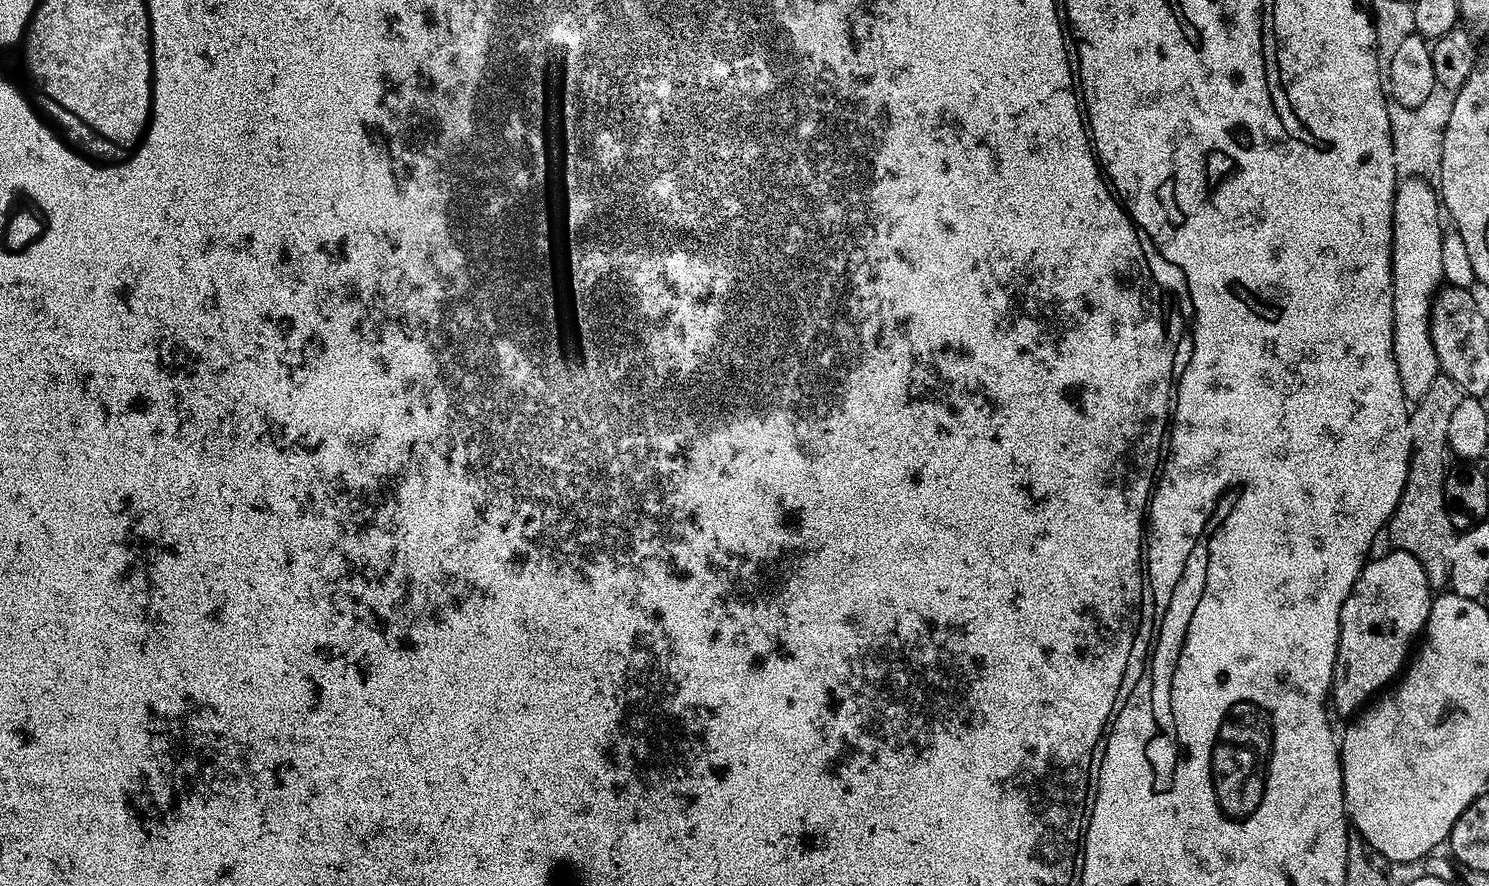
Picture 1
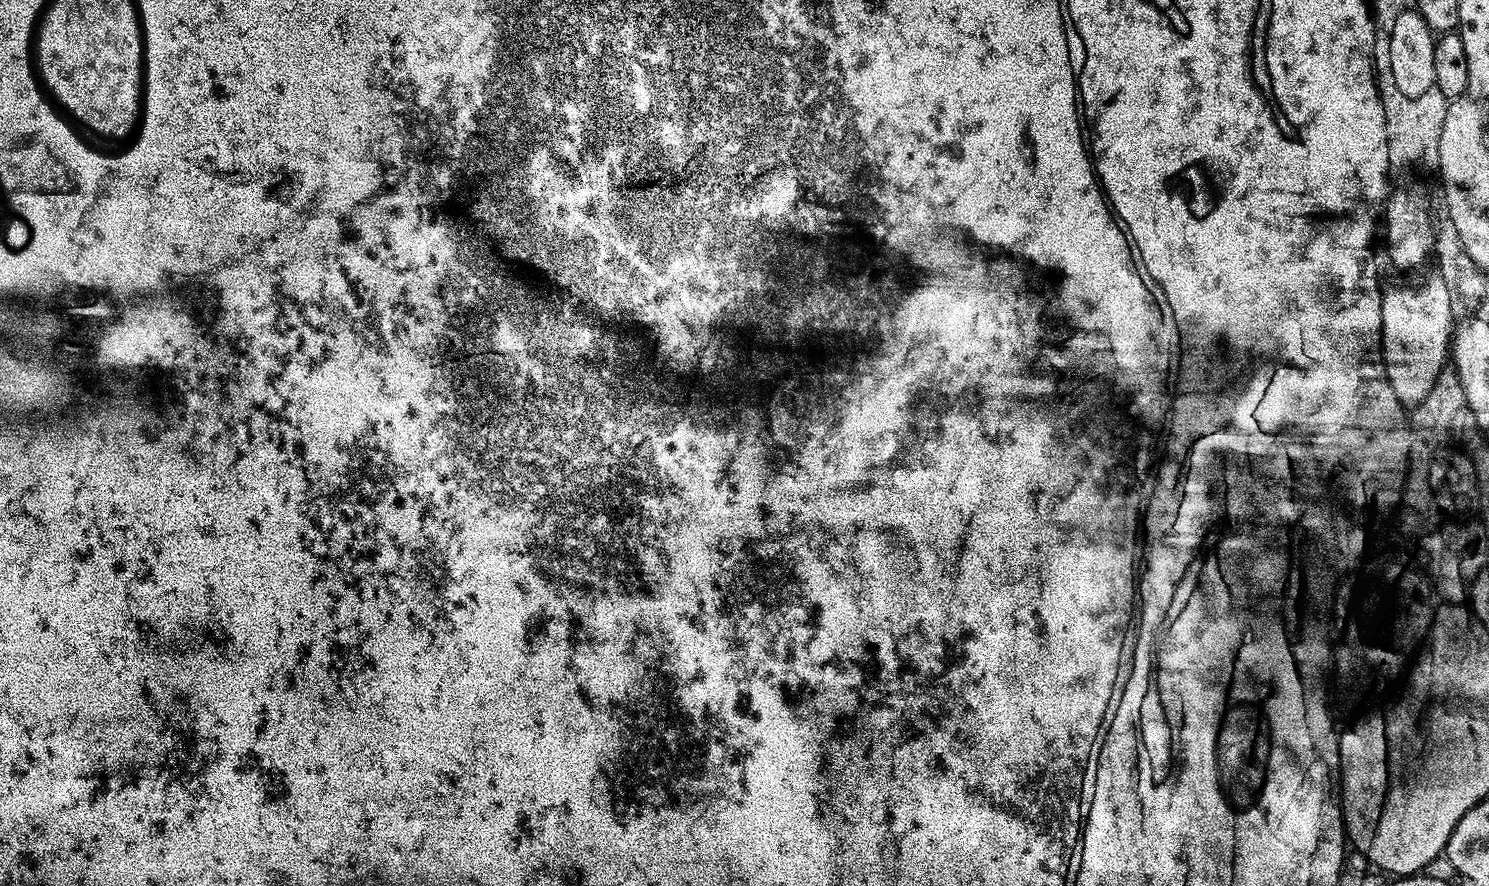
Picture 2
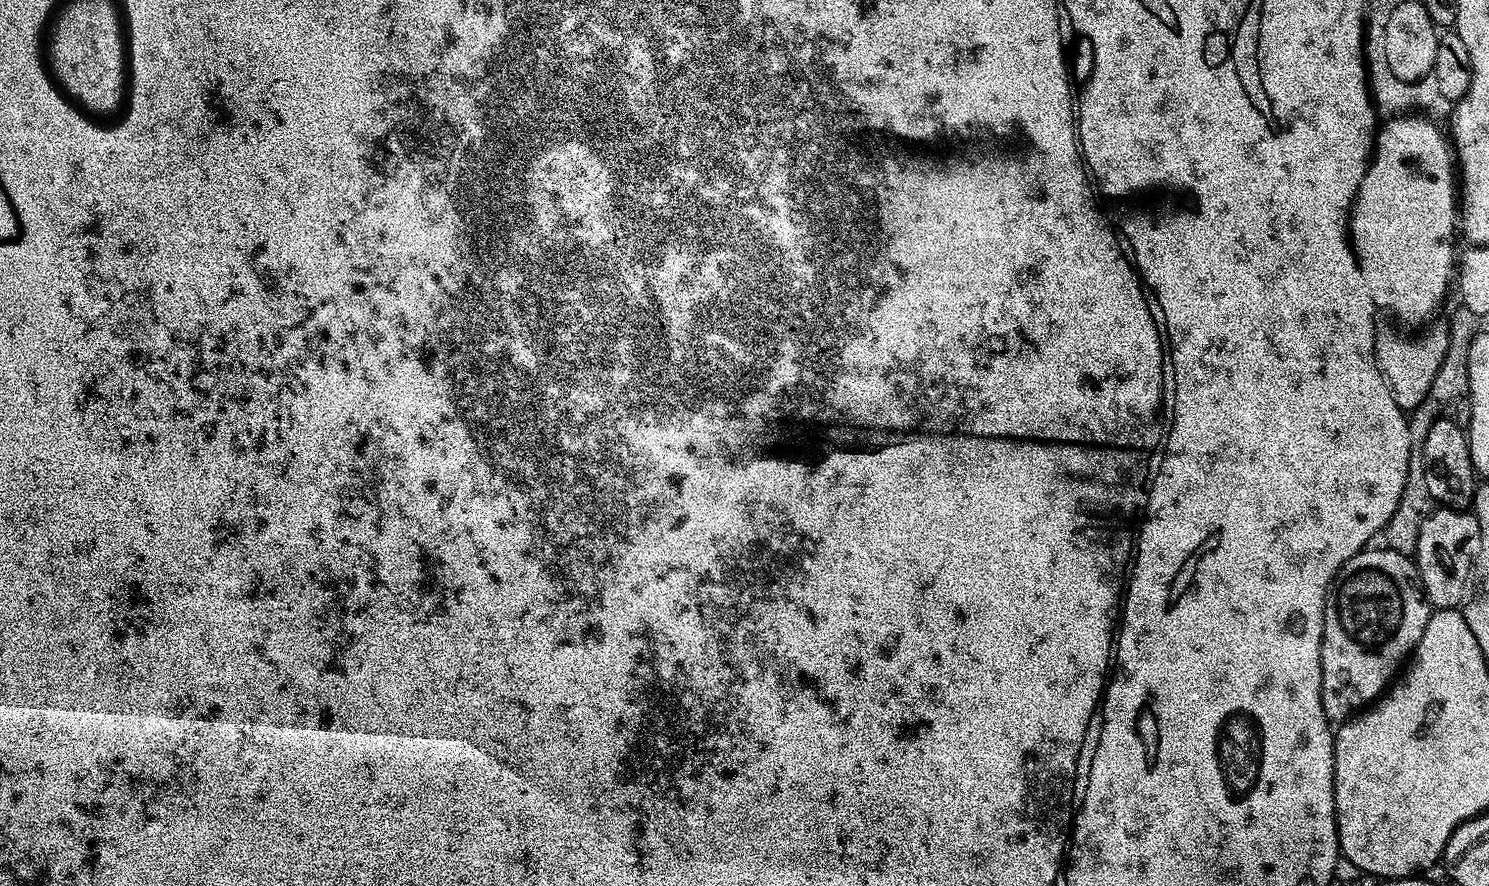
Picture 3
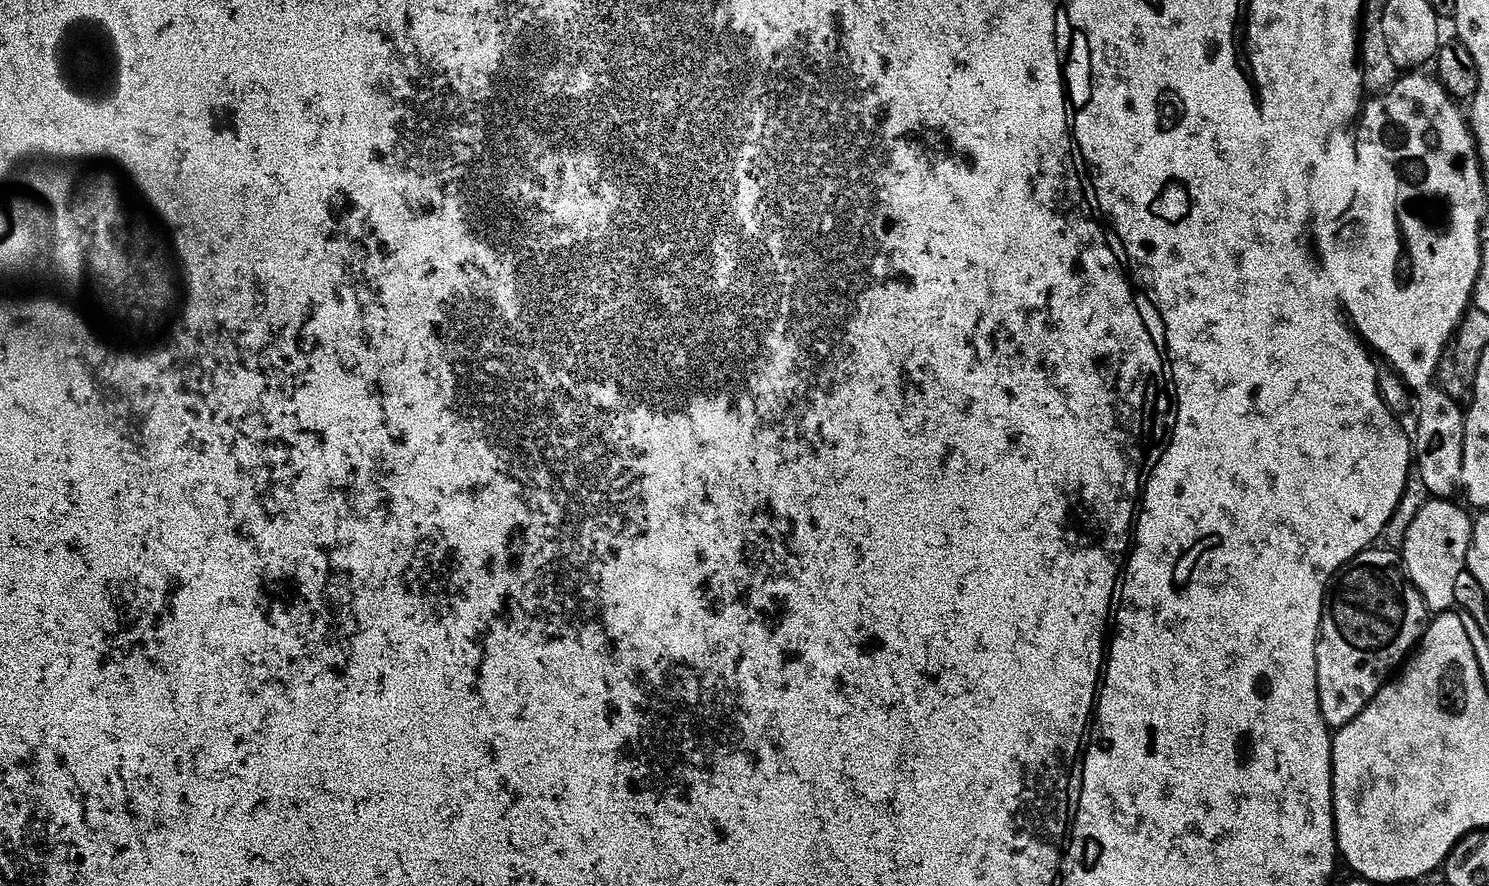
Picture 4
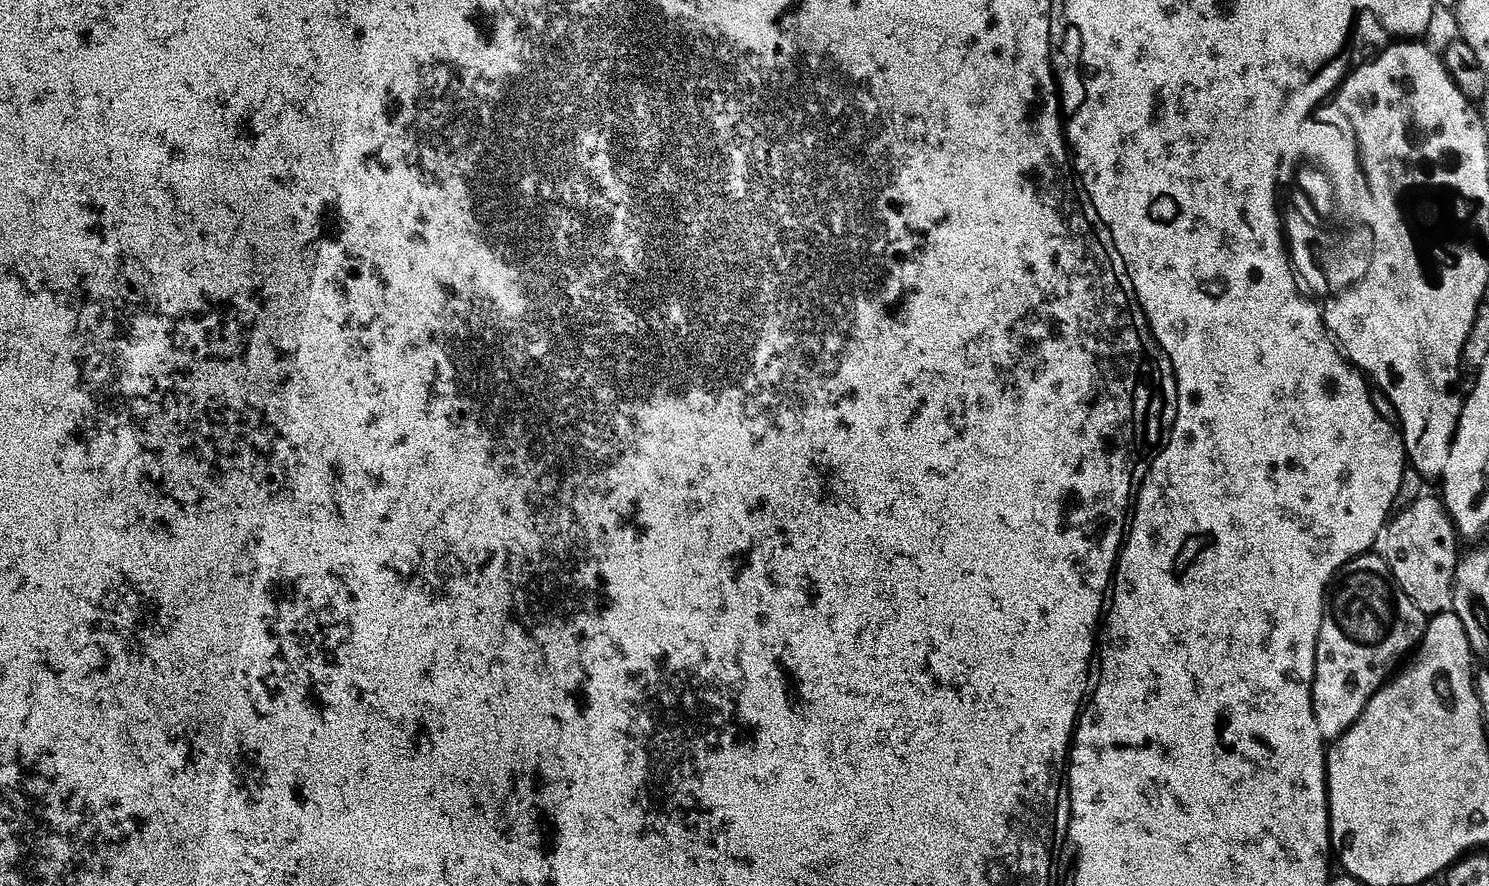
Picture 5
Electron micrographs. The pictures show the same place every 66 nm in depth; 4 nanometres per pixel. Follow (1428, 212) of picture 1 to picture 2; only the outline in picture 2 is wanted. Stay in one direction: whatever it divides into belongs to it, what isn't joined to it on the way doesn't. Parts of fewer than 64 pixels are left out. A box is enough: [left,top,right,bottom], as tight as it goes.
[1383,273,1455,410]

